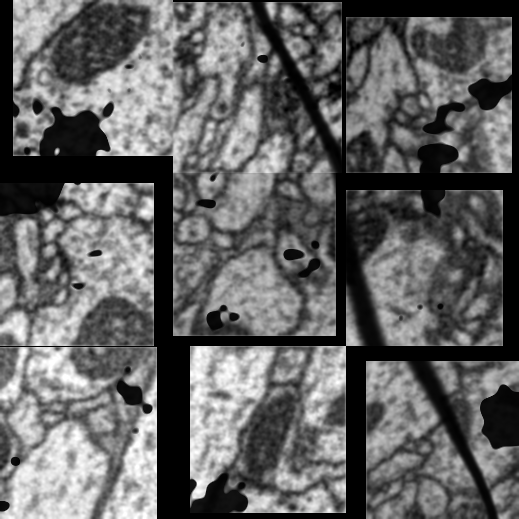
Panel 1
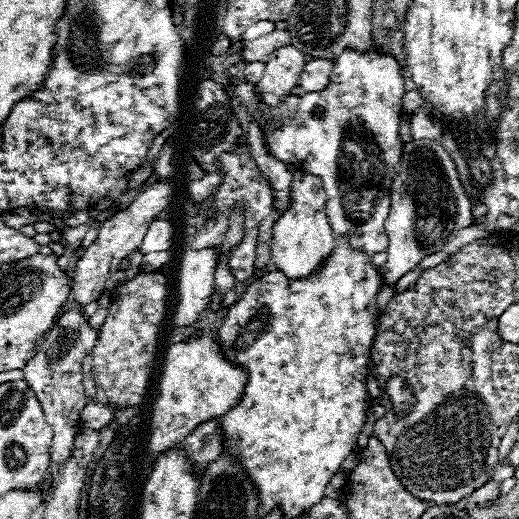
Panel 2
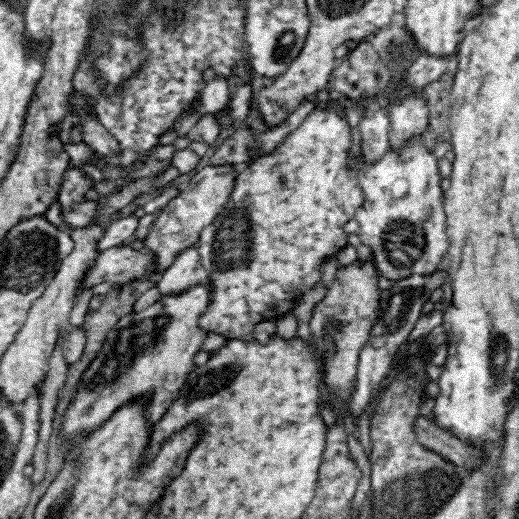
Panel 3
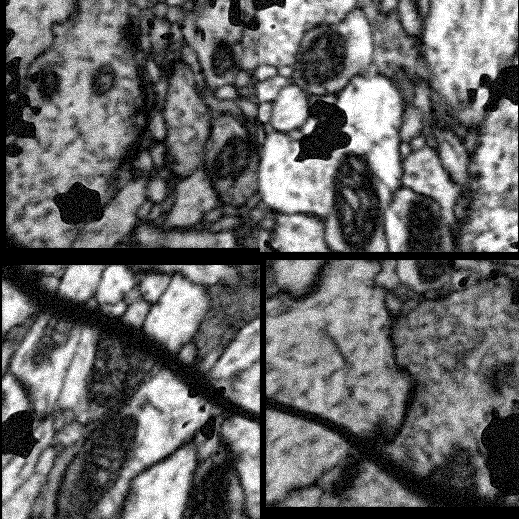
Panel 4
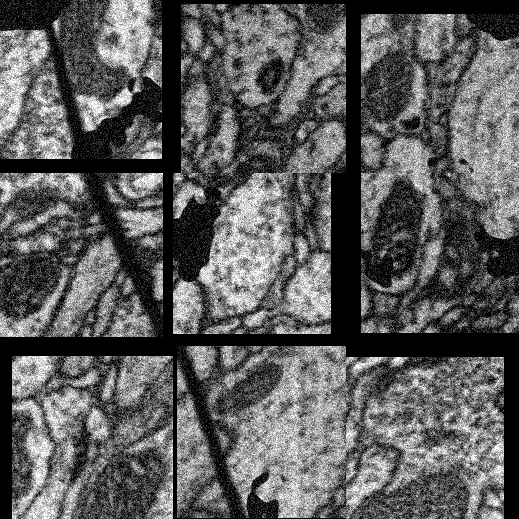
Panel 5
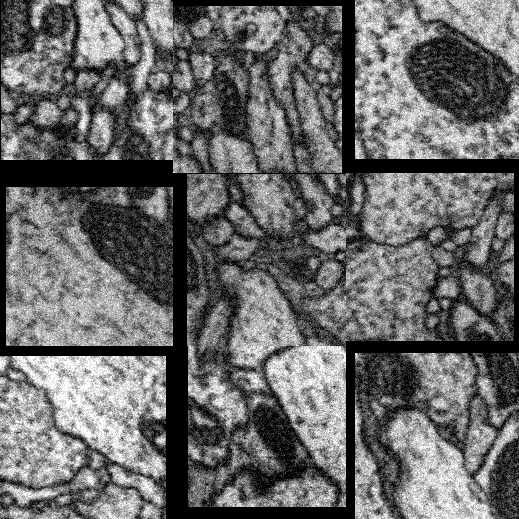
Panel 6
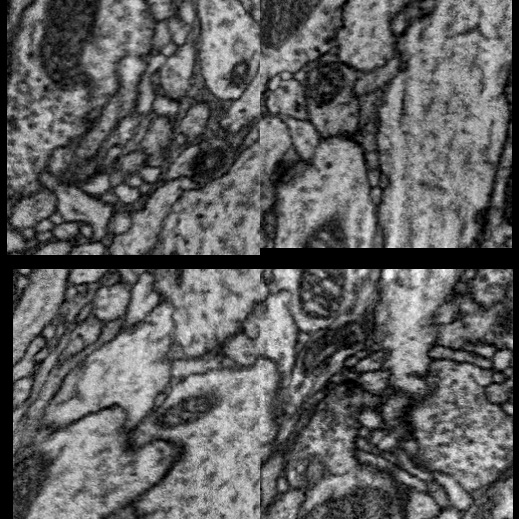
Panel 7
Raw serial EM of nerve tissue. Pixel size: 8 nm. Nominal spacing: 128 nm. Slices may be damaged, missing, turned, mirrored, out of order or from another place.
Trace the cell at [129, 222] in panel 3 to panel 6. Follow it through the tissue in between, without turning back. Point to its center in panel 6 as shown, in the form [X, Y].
[334, 238]

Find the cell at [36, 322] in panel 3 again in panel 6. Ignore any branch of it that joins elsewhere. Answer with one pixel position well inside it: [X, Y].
[326, 160]

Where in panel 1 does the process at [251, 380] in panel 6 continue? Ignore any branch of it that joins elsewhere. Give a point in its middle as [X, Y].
[290, 366]

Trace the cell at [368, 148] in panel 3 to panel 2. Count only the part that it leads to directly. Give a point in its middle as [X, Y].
[317, 73]

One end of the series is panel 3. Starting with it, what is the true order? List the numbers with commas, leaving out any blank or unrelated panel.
3, 7, 5, 2, 4, 1, 6

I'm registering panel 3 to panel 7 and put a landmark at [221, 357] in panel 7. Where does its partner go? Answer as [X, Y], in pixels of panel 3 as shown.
[282, 307]

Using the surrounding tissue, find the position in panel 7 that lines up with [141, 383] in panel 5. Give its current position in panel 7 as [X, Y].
[73, 370]

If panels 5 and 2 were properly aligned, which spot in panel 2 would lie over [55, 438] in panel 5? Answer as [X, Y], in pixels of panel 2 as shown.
[45, 420]

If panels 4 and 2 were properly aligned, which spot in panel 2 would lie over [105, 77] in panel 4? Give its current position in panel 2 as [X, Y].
[148, 53]

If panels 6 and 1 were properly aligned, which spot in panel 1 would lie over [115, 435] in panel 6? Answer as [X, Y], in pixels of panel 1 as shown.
[424, 413]

